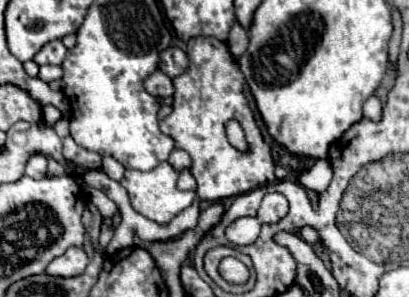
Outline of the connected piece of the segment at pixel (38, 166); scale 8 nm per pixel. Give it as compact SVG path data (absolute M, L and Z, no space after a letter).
M31 159L27 163L25 173L33 179L43 179L47 175L47 159Z

